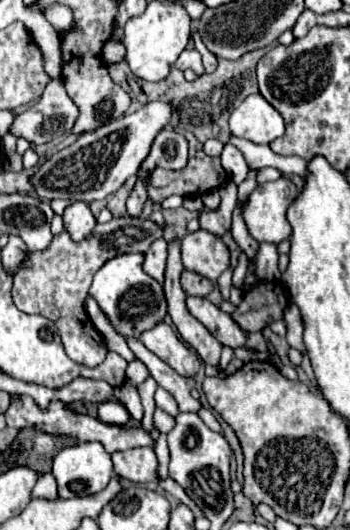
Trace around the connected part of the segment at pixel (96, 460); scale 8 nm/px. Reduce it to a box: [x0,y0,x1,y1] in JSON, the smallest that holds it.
[53,441,113,499]

